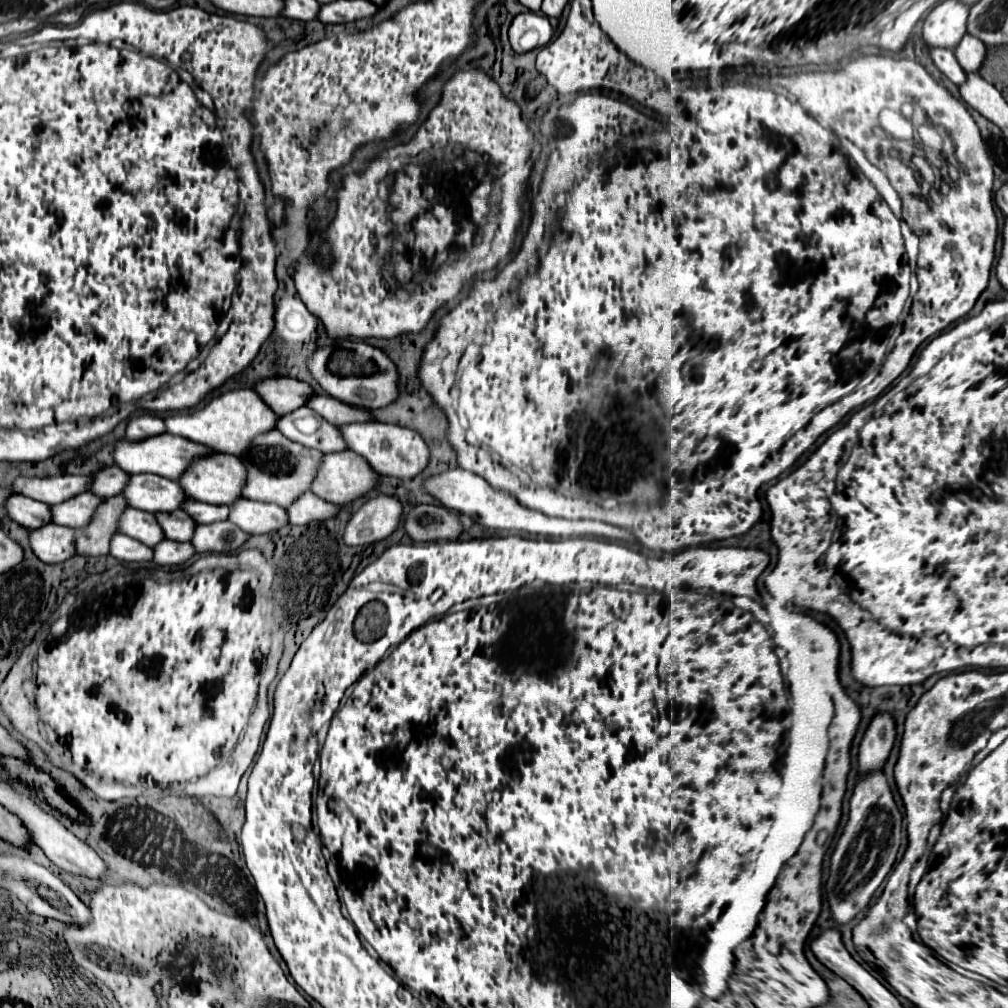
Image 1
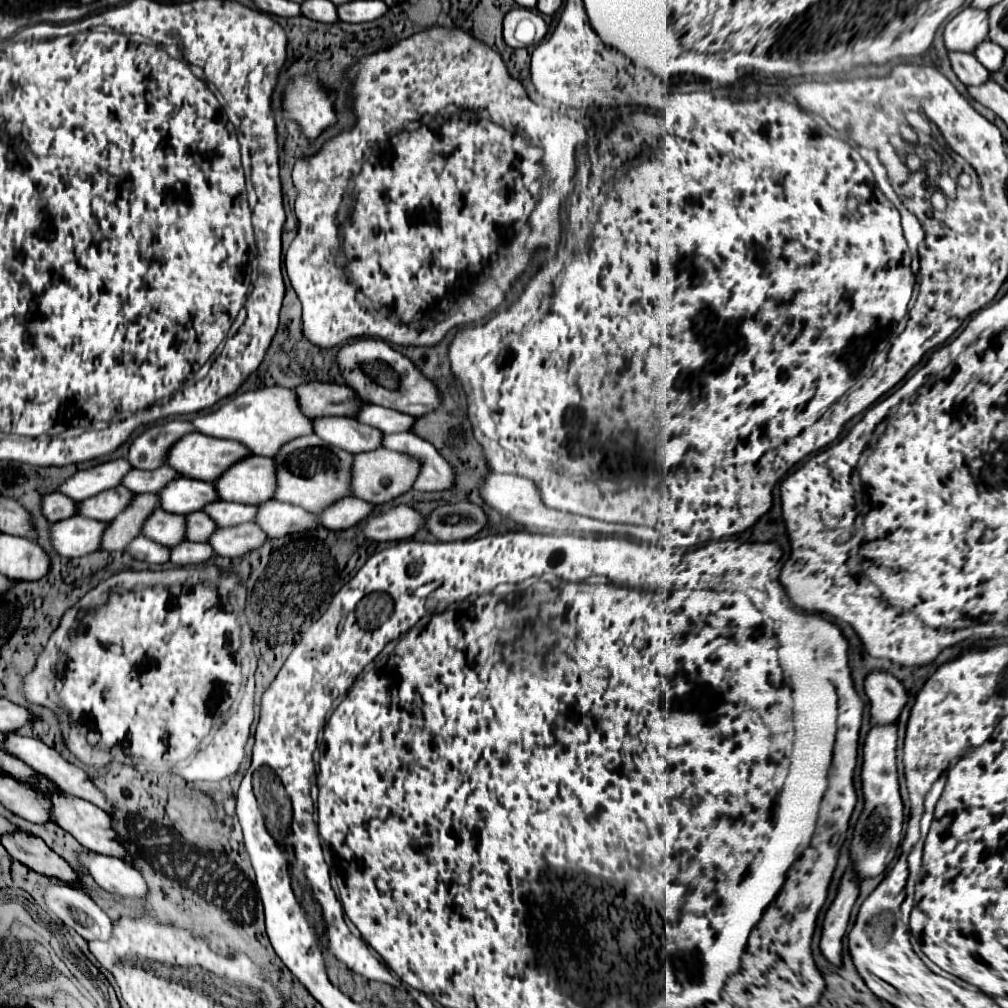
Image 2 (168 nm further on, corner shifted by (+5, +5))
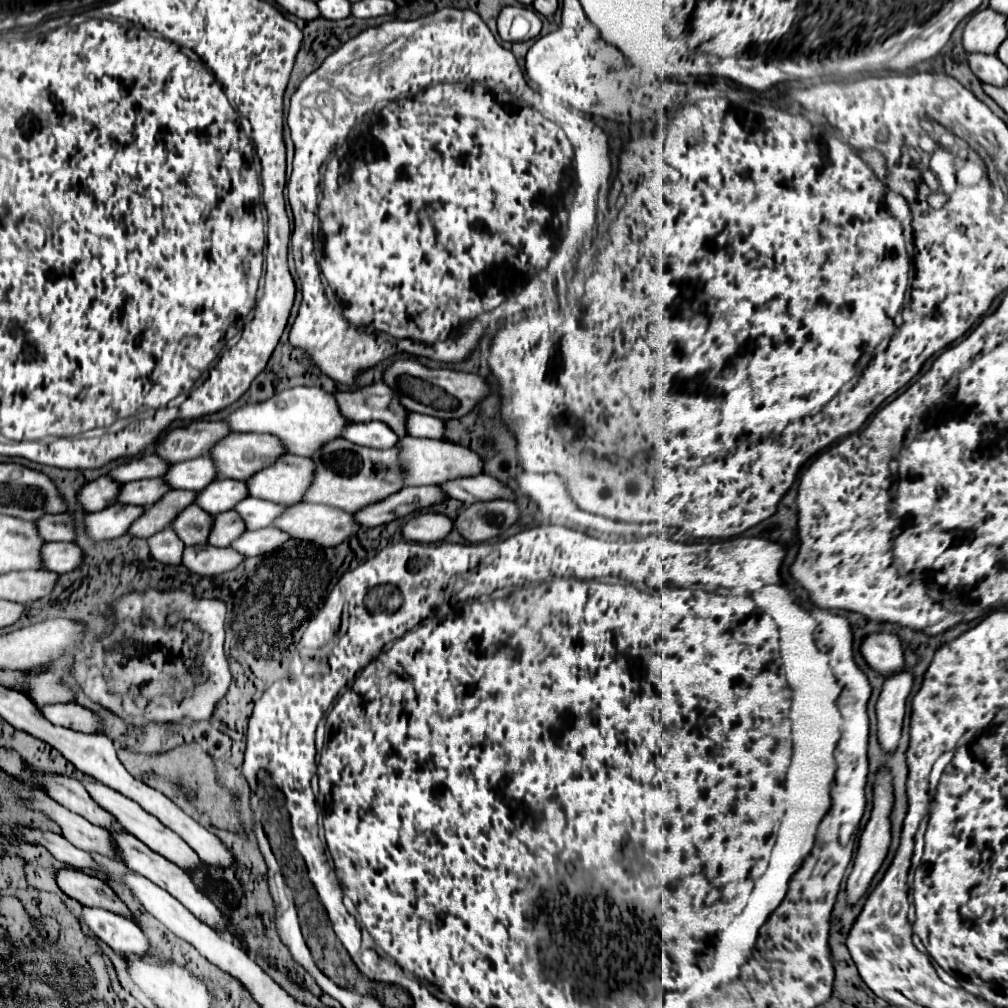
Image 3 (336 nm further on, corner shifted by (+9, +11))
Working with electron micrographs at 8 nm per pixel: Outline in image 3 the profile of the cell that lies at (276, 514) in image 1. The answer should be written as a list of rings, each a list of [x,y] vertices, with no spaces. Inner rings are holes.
[[[310,502],[286,508],[284,516],[280,516],[274,526],[288,532],[292,538],[314,542],[324,548],[338,546],[362,530],[350,512]]]

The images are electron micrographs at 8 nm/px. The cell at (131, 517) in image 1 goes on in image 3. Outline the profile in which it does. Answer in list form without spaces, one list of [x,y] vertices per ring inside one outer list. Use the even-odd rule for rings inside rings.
[[[192,504],[178,514],[178,518],[172,522],[172,528],[176,530],[176,534],[182,538],[186,546],[196,546],[196,544],[204,546],[208,544],[212,524],[214,524],[214,516],[204,512],[198,504]]]

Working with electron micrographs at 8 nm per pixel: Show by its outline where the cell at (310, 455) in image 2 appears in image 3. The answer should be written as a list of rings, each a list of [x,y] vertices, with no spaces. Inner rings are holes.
[[[334,440],[328,446],[322,446],[316,456],[316,478],[308,488],[304,502],[328,504],[346,512],[360,512],[362,508],[376,504],[404,488],[404,472],[400,468],[398,448],[374,450],[366,446],[352,444],[348,440]]]

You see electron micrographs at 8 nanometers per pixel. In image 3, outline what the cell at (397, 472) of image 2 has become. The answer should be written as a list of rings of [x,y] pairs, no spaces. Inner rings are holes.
[[[404,436],[398,442],[400,460],[406,468],[406,486],[424,486],[424,484],[442,484],[456,480],[460,476],[478,476],[484,472],[484,460],[470,448],[462,448],[460,444],[428,440],[428,438],[412,438]]]

